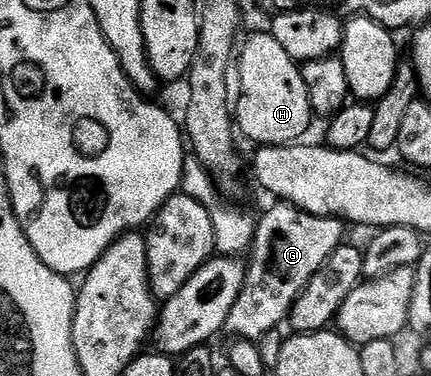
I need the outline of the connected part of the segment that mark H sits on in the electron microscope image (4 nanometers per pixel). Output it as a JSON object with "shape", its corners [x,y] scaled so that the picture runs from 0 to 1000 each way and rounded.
{"shape":[[[608,85],[608,90],[589,90],[571,114],[559,114],[557,130],[548,144],[548,207],[552,197],[552,229],[548,218],[548,269],[538,282],[538,314],[548,327],[550,343],[571,367],[582,367],[585,375],[599,378],[589,383],[606,383],[608,388],[671,388],[689,380],[710,356],[710,343],[719,335],[719,314],[724,316],[724,295],[719,287],[719,269],[715,266],[715,234],[705,223],[705,202],[696,184],[694,168],[677,160],[677,149],[668,149],[668,138],[659,138],[659,128],[650,128],[650,117],[640,117],[640,106],[624,85]]]}

